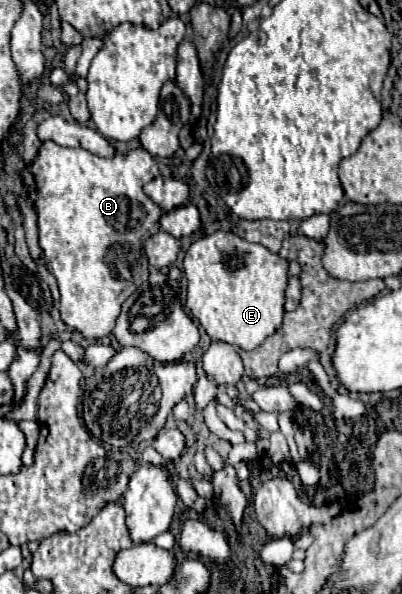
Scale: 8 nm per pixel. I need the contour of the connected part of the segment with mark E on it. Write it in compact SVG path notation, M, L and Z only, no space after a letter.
M217 231L197 239L189 247L183 271L187 277L185 307L213 341L255 349L281 327L287 261L263 245L249 243L229 231Z

